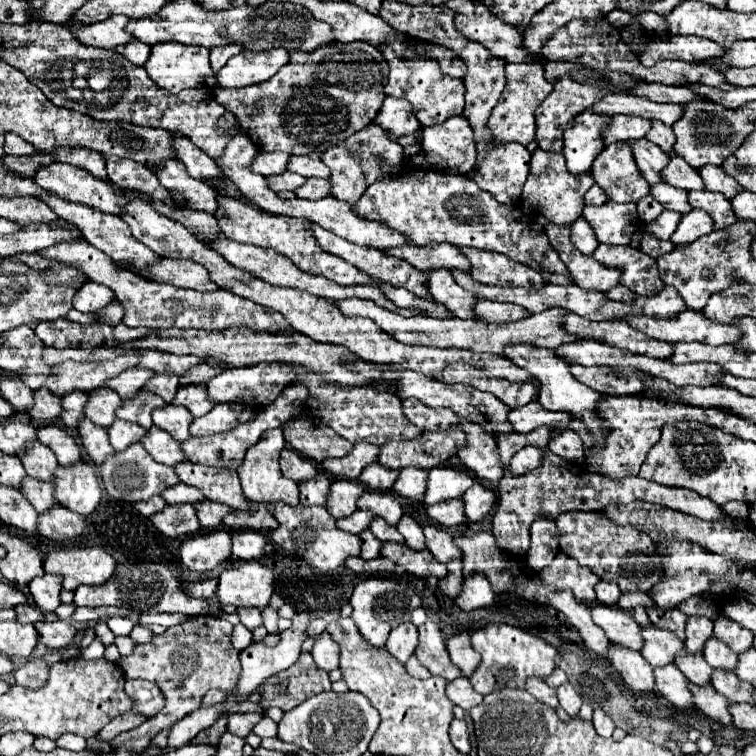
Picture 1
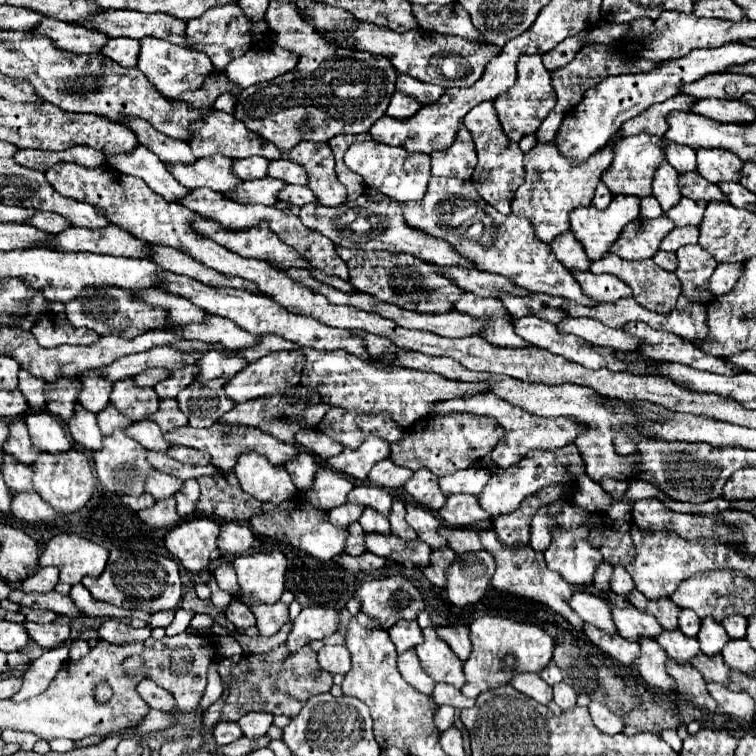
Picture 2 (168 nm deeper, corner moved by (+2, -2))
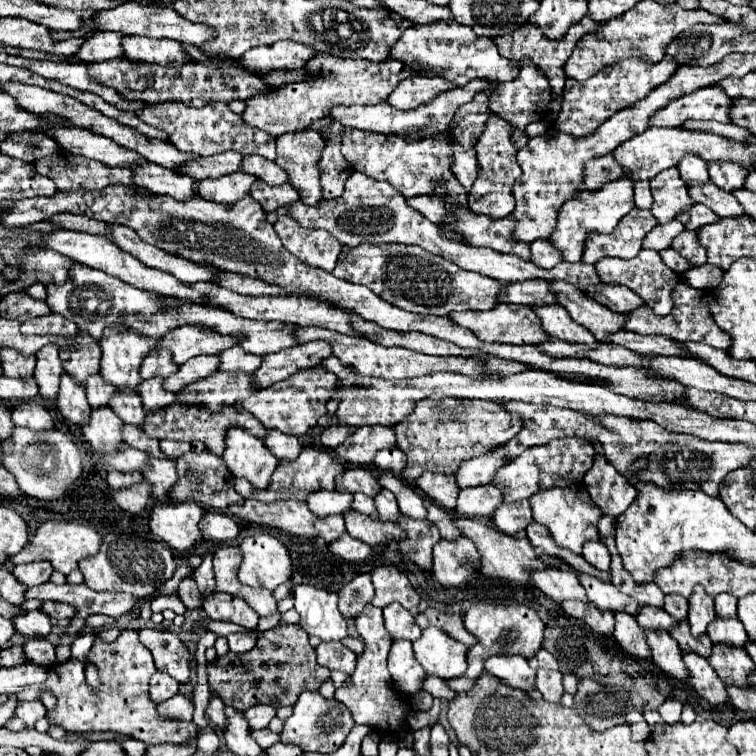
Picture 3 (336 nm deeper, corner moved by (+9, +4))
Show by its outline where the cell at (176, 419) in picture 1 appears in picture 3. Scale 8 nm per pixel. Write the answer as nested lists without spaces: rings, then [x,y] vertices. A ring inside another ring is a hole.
[[[162,378],[142,380],[140,386],[138,386],[138,394],[142,398],[142,404],[144,404],[146,412],[158,412],[158,410],[170,406],[176,400],[176,394],[166,392],[162,388]]]

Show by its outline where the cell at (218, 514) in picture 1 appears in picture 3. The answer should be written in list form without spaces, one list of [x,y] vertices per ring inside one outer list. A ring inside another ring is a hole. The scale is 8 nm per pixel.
[[[150,458],[148,470],[142,472],[148,482],[152,482],[154,490],[152,494],[156,496],[158,502],[168,502],[168,494],[172,486],[178,482],[178,472],[176,472],[176,462],[174,460],[156,460]]]

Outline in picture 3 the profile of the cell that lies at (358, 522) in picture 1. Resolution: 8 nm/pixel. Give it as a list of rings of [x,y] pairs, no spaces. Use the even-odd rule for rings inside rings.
[[[320,490],[320,492],[314,492],[308,496],[308,506],[320,518],[344,514],[352,506],[352,494],[342,494],[336,490],[334,492]]]

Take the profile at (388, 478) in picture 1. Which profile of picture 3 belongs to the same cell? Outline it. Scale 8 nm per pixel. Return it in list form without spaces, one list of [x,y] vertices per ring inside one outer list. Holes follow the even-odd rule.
[[[396,446],[380,450],[380,454],[376,454],[376,458],[374,458],[374,468],[382,470],[382,472],[390,472],[390,474],[400,476],[404,466],[406,466],[406,458]]]

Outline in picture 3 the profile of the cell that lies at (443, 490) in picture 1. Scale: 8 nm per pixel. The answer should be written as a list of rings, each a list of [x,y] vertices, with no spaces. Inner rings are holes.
[[[488,452],[478,458],[472,458],[468,462],[462,462],[460,468],[456,470],[454,478],[460,488],[470,488],[470,486],[482,486],[492,482],[496,470],[506,464],[506,456],[502,452]]]

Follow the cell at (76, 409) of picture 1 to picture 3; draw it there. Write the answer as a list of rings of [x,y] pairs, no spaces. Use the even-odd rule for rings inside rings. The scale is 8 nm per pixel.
[[[44,346],[38,354],[36,354],[36,384],[40,390],[40,396],[44,400],[54,402],[58,398],[58,386],[60,386],[60,378],[64,374],[62,362],[58,358],[58,348],[56,346]]]

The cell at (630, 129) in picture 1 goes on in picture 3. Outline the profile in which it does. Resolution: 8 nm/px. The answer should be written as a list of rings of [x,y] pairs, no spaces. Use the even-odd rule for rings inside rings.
[[[708,86],[704,90],[694,90],[684,98],[676,98],[676,102],[660,108],[656,114],[652,114],[650,126],[682,126],[682,122],[688,118],[728,122],[730,106],[732,98],[728,98],[720,86]]]

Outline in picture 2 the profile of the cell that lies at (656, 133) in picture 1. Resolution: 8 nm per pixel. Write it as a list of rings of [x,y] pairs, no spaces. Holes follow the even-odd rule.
[[[669,142],[665,146],[667,150],[667,160],[677,168],[679,174],[687,174],[687,172],[695,172],[697,162],[695,162],[695,150],[687,148],[687,146],[679,146],[675,142]]]

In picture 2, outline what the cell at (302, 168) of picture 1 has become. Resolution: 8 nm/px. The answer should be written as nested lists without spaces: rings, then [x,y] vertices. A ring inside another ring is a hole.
[[[287,158],[269,162],[267,176],[277,178],[277,180],[283,180],[287,184],[307,184],[307,174],[303,172],[303,168],[299,168],[299,164],[291,162]]]

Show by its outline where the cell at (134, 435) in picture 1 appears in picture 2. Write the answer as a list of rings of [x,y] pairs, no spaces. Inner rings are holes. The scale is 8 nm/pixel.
[[[107,404],[103,412],[97,412],[97,422],[105,436],[115,432],[115,428],[127,428],[131,424],[131,420],[127,420],[127,416],[123,416],[113,404]]]

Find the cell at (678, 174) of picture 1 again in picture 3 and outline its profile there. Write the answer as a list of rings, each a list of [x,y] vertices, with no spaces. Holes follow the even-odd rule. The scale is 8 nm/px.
[[[692,182],[688,186],[688,194],[694,202],[700,202],[700,204],[708,206],[710,210],[714,210],[722,218],[724,216],[742,216],[744,214],[738,200],[732,194],[720,190],[714,182],[704,182],[704,184],[702,182]]]

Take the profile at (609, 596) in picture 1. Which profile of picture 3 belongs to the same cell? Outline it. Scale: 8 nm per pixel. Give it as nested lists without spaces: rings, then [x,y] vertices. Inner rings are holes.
[[[586,542],[582,556],[598,570],[608,570],[610,568],[610,552],[602,542]]]

